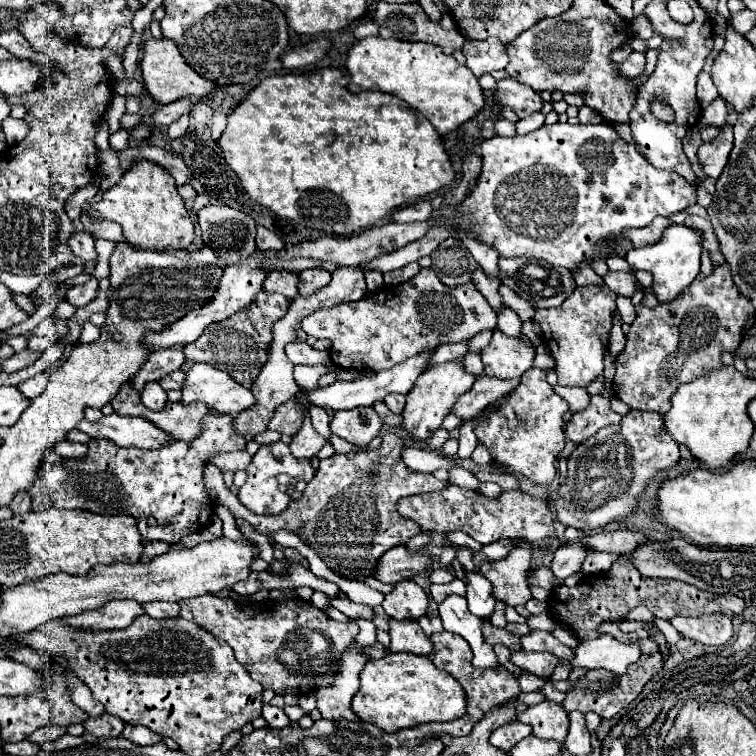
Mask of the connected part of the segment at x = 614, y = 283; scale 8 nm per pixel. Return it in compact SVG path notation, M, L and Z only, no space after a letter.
M607 272L603 282L619 296L633 296L635 294L635 276L631 272Z

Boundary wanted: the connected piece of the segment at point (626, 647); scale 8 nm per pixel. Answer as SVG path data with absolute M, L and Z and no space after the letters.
M601 634L597 640L581 642L575 658L569 662L573 668L605 668L613 674L625 674L627 666L639 658L639 644L621 644L611 634Z

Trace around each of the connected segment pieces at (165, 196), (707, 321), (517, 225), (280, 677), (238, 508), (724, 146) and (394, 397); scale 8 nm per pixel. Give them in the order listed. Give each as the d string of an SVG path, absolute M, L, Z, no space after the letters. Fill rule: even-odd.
M147 160L127 170L115 186L101 194L97 204L91 204L91 210L103 220L121 224L125 240L135 250L183 250L193 242L193 222L189 218L189 210L185 208L185 200L177 194L175 180L171 180L163 168L149 164Z
M727 264L715 268L711 276L699 276L693 280L671 304L659 304L655 310L645 308L641 304L637 308L637 318L631 324L627 334L625 350L615 358L615 378L613 378L613 394L623 400L629 408L635 410L653 410L659 414L667 414L671 408L671 394L683 384L693 382L697 376L711 372L721 366L721 352L735 352L743 338L743 326L749 314L753 314L751 302L739 294L731 280L731 270Z
M557 122L553 126L541 126L539 130L535 130L531 134L525 134L525 136L511 136L511 138L493 136L493 138L481 142L481 158L483 158L483 172L479 176L477 186L471 190L471 194L461 204L451 206L451 208L441 208L441 218L453 214L455 208L457 208L463 214L463 224L457 224L457 230L471 230L471 232L475 232L479 236L479 240L485 242L485 244L489 244L489 246L493 246L499 252L499 256L509 256L509 258L529 256L529 258L537 258L537 260L543 260L543 262L553 264L553 266L563 266L567 270L575 270L581 262L587 262L593 256L605 258L597 250L601 244L605 244L605 236L621 236L623 230L645 228L645 226L649 226L653 222L655 216L671 216L671 214L683 212L685 208L689 208L691 204L697 202L695 188L691 184L687 184L687 180L683 180L683 176L679 176L677 172L667 172L667 170L653 168L637 152L635 144L627 144L623 138L619 138L619 134L615 132L615 128L609 126L609 124L597 124L597 126L577 124L577 126L571 126L571 124Z
M203 594L203 596L181 600L179 606L181 606L181 612L179 612L181 618L195 622L201 628L205 628L207 632L211 632L213 636L225 640L237 654L235 656L237 662L247 666L253 680L259 682L265 690L273 690L275 694L299 696L299 694L315 692L321 686L331 686L335 674L339 672L339 656L347 648L357 648L357 650L365 652L369 658L383 658L383 654L387 654L387 648L379 642L373 644L373 648L361 648L359 644L355 644L355 634L349 630L347 624L339 624L339 622L331 620L323 610L319 610L317 606L313 606L311 602L301 600L301 598L273 600L273 602L267 600L263 604L245 602L241 606L239 602L235 602L231 598L217 598L213 594Z
M385 434L377 450L363 450L359 454L333 454L321 460L319 470L303 492L303 498L291 502L289 508L277 516L257 516L249 512L237 500L237 496L225 488L223 470L211 462L205 466L205 482L211 488L211 498L215 504L227 506L236 518L247 520L261 534L277 532L281 528L295 534L305 534L305 538L311 542L311 548L333 572L365 578L375 568L379 556L423 532L419 524L397 514L397 500L409 494L433 492L449 486L449 482L437 480L433 474L411 474L401 460L401 448L405 448L405 440L399 434Z
M725 124L719 130L719 136L715 140L703 142L699 146L697 156L699 156L699 162L707 176L717 178L723 172L723 168L729 160L731 148L733 148L733 124Z
M391 394L391 396L385 398L385 404L387 404L387 408L389 408L391 412L401 414L403 408L405 408L405 396L403 396L403 394Z

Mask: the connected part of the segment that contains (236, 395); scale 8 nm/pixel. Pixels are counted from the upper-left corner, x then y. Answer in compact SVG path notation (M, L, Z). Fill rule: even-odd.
M193 364L185 376L183 402L203 402L221 414L237 416L255 404L255 396L227 372L211 364Z

